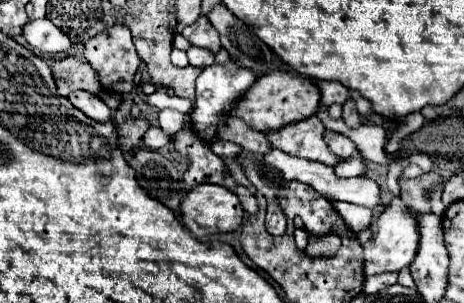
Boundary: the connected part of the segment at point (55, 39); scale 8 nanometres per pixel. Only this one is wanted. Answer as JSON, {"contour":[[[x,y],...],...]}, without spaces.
{"contour":[[[48,18],[30,20],[24,26],[24,38],[28,40],[32,48],[46,52],[46,54],[66,52],[72,46],[70,38],[66,38],[66,34],[58,26],[54,26]]]}

